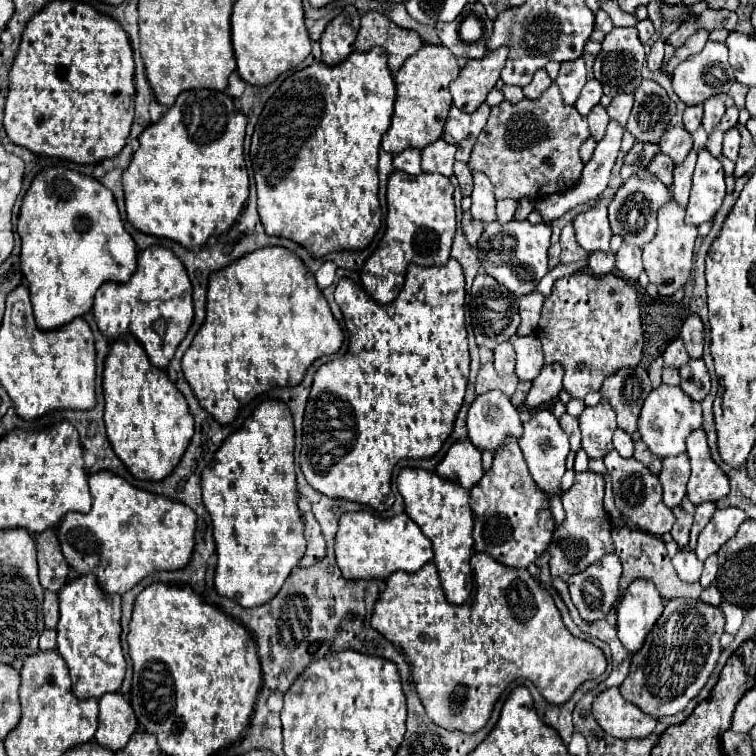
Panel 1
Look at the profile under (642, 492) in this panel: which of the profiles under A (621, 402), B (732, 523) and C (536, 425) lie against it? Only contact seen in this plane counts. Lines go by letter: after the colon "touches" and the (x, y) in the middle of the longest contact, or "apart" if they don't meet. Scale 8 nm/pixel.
A: apart
B: apart
C: apart

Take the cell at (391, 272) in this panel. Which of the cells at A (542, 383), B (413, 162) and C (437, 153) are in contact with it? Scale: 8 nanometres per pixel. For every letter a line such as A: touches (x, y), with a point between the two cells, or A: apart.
A: apart
B: touches (407, 173)
C: touches (436, 172)

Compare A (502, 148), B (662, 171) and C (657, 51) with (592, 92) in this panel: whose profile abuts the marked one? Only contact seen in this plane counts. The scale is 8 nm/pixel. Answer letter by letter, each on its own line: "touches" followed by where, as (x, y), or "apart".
A: touches (579, 112)
B: apart
C: apart

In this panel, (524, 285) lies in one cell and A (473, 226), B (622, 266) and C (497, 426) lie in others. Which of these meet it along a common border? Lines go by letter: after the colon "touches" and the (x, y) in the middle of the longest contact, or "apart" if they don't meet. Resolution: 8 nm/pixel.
A: touches (480, 236)
B: apart
C: apart

